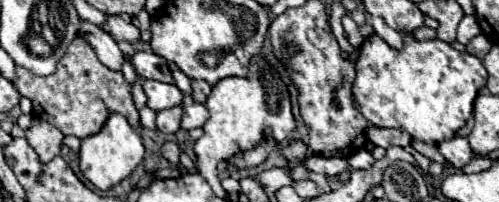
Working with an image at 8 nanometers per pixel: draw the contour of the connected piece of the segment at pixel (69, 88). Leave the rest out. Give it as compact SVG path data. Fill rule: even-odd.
M76 36L72 40L66 54L60 58L54 74L34 76L32 72L20 66L16 66L16 72L18 72L16 88L22 96L32 100L34 116L50 122L64 134L74 134L80 140L98 134L104 122L108 120L108 114L114 112L126 116L126 120L134 128L140 128L140 114L132 100L132 86L124 80L122 72L114 72L100 62L90 44L82 36Z

